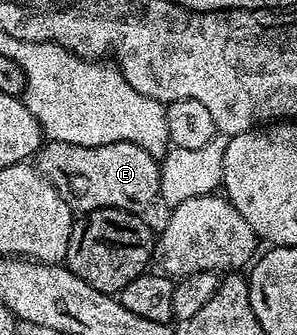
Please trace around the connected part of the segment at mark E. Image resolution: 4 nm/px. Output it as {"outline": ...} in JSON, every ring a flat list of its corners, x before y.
{"outline":[[46,141,35,155,37,171,52,184,55,192,67,200,78,215,99,208,119,208,145,212,161,192,161,164,139,144,116,142,106,146,80,146,66,142]]}

